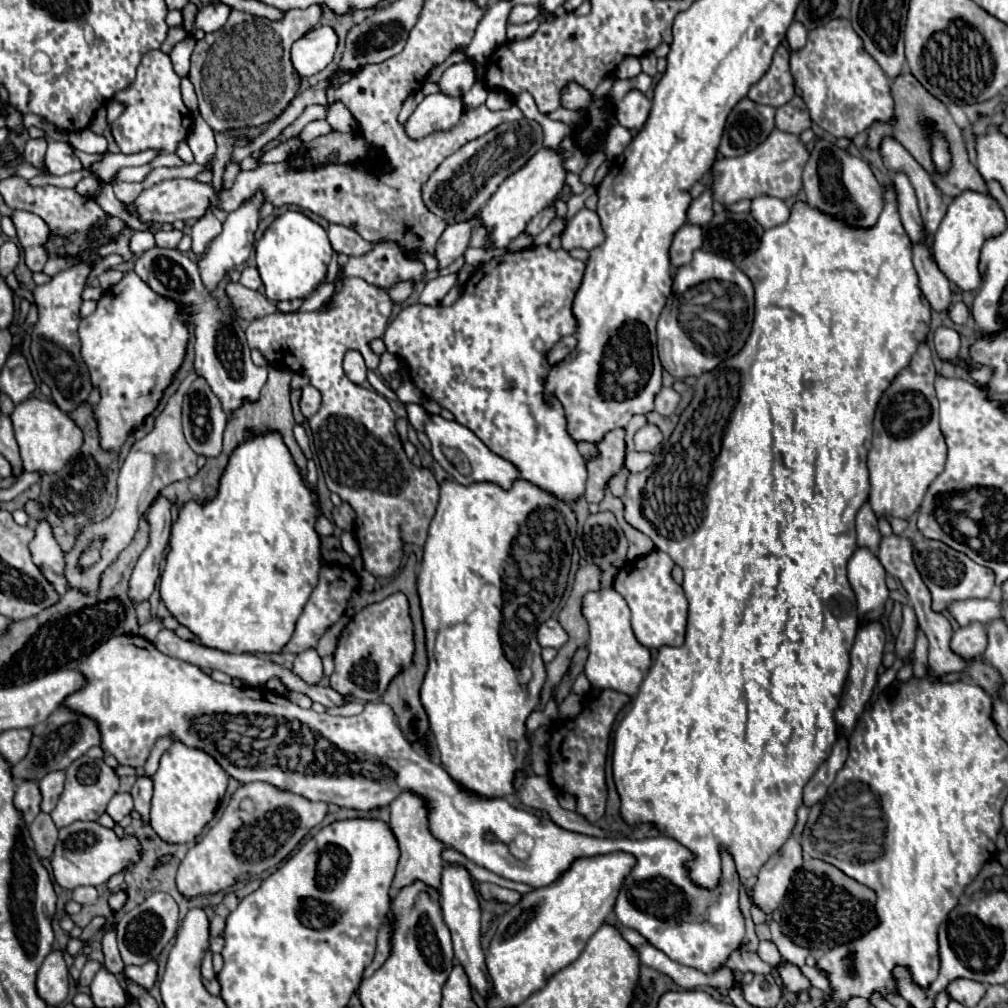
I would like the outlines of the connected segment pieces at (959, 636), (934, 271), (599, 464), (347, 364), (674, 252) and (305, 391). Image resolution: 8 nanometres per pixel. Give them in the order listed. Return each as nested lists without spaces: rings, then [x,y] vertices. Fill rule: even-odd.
[[[980,623],[960,627],[954,633],[954,637],[950,641],[950,647],[962,659],[974,659],[974,657],[982,655],[984,649],[986,649],[986,631],[984,631],[984,627]]]
[[[924,241],[914,243],[914,267],[920,279],[920,289],[930,301],[932,309],[944,311],[952,303],[950,281],[942,275],[938,265],[932,259],[932,251]]]
[[[624,429],[610,431],[602,443],[596,445],[600,455],[596,461],[586,461],[588,465],[588,481],[586,481],[586,493],[584,499],[588,503],[600,503],[604,495],[604,485],[608,479],[622,467],[626,445],[624,445]]]
[[[348,351],[346,357],[344,357],[344,373],[346,377],[356,383],[356,385],[362,385],[366,381],[366,365],[364,365],[364,359],[358,351]]]
[[[686,223],[678,229],[674,235],[672,247],[670,247],[670,261],[674,267],[680,267],[684,263],[690,263],[694,249],[700,249],[704,240],[704,234],[700,225]]]
[[[312,385],[302,387],[302,395],[300,395],[300,411],[304,417],[310,417],[318,411],[320,407],[320,393],[318,389],[314,389]]]

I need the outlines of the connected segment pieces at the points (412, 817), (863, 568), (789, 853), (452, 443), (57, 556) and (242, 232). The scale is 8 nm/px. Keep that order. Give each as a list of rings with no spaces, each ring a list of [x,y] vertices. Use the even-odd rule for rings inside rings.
[[[402,793],[400,797],[396,797],[390,805],[390,829],[398,841],[398,847],[400,847],[400,861],[398,861],[398,871],[396,871],[392,889],[400,891],[402,887],[412,885],[414,881],[422,881],[428,887],[438,889],[440,887],[440,875],[444,869],[444,861],[440,857],[444,843],[434,839],[428,831],[424,801],[412,793]]]
[[[858,547],[852,553],[852,557],[848,559],[848,579],[850,579],[850,585],[858,599],[860,619],[882,619],[884,601],[888,599],[888,587],[884,583],[884,577],[886,577],[886,571],[884,571],[882,563],[868,547]]]
[[[790,837],[784,847],[760,869],[758,881],[752,887],[752,901],[758,905],[766,915],[772,915],[780,901],[784,899],[784,893],[790,885],[790,879],[794,871],[802,863],[802,849],[800,843]]]
[[[412,403],[412,405],[406,405],[406,412],[410,423],[412,423],[412,427],[414,427],[416,431],[424,431],[424,433],[428,435],[428,439],[430,439],[430,443],[432,443],[432,457],[434,457],[434,459],[444,467],[444,471],[448,471],[448,475],[450,475],[452,479],[456,479],[458,483],[462,483],[462,485],[472,485],[472,483],[487,481],[488,483],[494,483],[494,485],[502,487],[502,489],[510,489],[512,483],[514,483],[516,479],[520,479],[520,471],[516,471],[516,467],[514,467],[512,463],[508,463],[504,457],[492,453],[468,427],[464,427],[464,425],[460,425],[460,423],[456,423],[456,421],[446,421],[446,419],[442,419],[442,417],[428,415],[420,405],[414,405],[414,403]],[[442,445],[444,445],[444,447],[456,447],[458,451],[462,451],[462,453],[470,459],[470,465],[472,465],[470,475],[462,475],[458,469],[454,469],[454,467],[450,465],[450,461],[448,461],[446,455],[442,453]]]
[[[44,519],[34,525],[34,539],[28,545],[28,551],[32,551],[32,563],[36,563],[36,567],[40,567],[40,571],[48,579],[48,583],[52,583],[52,587],[56,587],[56,593],[64,595],[66,579],[62,577],[62,567],[64,567],[62,551],[52,537],[50,525]]]
[[[258,193],[254,199],[250,199],[248,203],[244,203],[242,207],[238,207],[236,211],[228,213],[226,221],[224,221],[224,231],[208,245],[206,255],[202,259],[198,259],[198,269],[200,269],[200,277],[204,287],[212,293],[216,289],[216,285],[226,277],[226,271],[238,269],[242,263],[246,263],[248,255],[250,255],[250,243],[254,243],[254,233],[258,227],[258,213],[262,207],[262,195]]]

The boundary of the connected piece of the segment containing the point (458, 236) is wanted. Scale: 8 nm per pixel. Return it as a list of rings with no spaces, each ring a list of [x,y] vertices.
[[[474,217],[468,223],[454,223],[450,227],[446,227],[446,231],[442,233],[442,237],[438,239],[434,257],[438,261],[438,271],[446,269],[450,263],[454,263],[460,255],[464,255],[466,247],[468,247],[468,239],[470,239],[470,231],[472,227],[480,225],[478,217]]]

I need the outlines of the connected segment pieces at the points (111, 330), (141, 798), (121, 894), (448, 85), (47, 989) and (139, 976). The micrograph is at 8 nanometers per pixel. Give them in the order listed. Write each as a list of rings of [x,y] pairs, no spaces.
[[[134,271],[124,273],[120,283],[106,289],[102,299],[98,301],[96,311],[90,317],[82,319],[78,329],[80,353],[84,363],[88,365],[94,389],[100,391],[100,401],[94,407],[94,419],[100,447],[104,447],[104,451],[118,455],[130,433],[138,431],[144,419],[148,419],[158,409],[164,397],[164,389],[172,385],[176,371],[184,363],[186,347],[190,341],[188,327],[188,315],[182,303],[176,303],[174,299],[164,299],[164,295],[156,295],[148,287],[148,283],[144,283]]]
[[[138,777],[132,787],[132,799],[134,799],[134,811],[138,811],[142,823],[146,825],[150,819],[150,799],[152,799],[152,779]]]
[[[126,889],[114,891],[114,893],[110,895],[110,899],[108,899],[110,909],[112,909],[114,913],[120,913],[120,911],[122,911],[122,907],[124,907],[124,903],[126,903],[126,899],[128,899],[128,891],[126,891]]]
[[[470,59],[446,69],[442,79],[438,81],[438,85],[440,85],[440,91],[444,91],[444,95],[462,97],[474,85],[474,67],[472,67]]]
[[[52,951],[44,959],[38,971],[36,991],[50,1007],[58,1007],[68,997],[68,967],[60,951]]]
[[[150,959],[144,965],[130,965],[130,967],[126,967],[126,977],[136,981],[138,985],[142,985],[144,989],[150,989],[154,985],[156,973],[158,973],[158,959]]]

